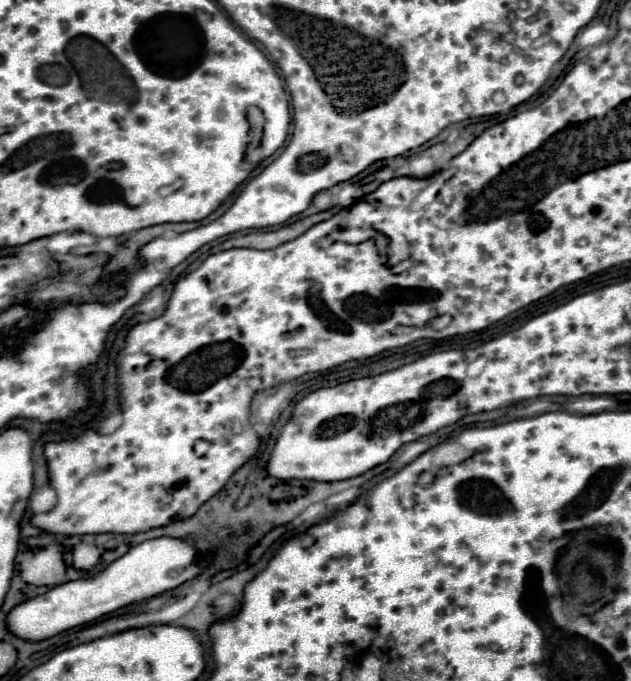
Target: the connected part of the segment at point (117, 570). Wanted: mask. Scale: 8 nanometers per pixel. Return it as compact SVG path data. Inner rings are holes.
M178 538L146 540L134 546L132 550L128 550L122 558L112 562L100 574L86 580L66 582L62 586L48 590L42 596L36 596L32 600L14 606L6 618L6 626L14 636L22 640L42 642L74 626L88 624L122 606L142 602L156 594L172 590L182 582L194 578L198 572L200 572L198 552L188 540L178 540Z

